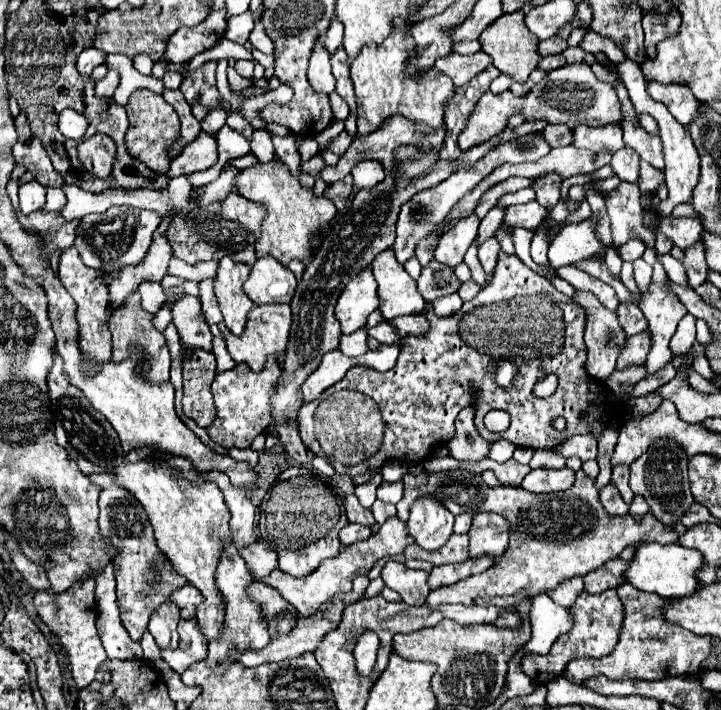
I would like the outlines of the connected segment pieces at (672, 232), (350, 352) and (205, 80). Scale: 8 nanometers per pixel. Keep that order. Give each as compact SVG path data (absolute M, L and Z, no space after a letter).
M660 217L658 231L670 237L676 247L686 249L698 241L702 227L696 217Z
M360 329L360 331L352 333L352 335L342 335L338 349L340 349L340 353L344 353L346 357L358 357L358 355L362 355L362 353L368 351L366 339L368 339L366 329Z
M204 63L198 71L194 71L192 75L184 77L184 83L180 87L180 91L184 93L186 101L190 105L194 103L202 103L208 109L224 109L226 113L230 113L230 105L228 101L224 101L218 93L216 87L216 63Z

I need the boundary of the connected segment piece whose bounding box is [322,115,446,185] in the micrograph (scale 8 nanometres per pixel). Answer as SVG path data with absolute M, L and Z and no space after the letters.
M394 115L392 119L386 119L386 123L382 123L376 131L372 131L372 133L368 133L368 135L364 135L364 137L356 137L356 139L352 141L352 145L348 147L348 151L342 155L342 159L336 163L336 167L328 167L328 169L324 171L326 175L322 175L322 177L324 177L324 181L326 181L328 185L332 185L334 181L346 177L346 175L352 171L352 167L354 167L358 161L362 161L362 159L376 159L376 161L380 161L380 163L384 165L386 171L390 171L390 169L398 163L396 157L394 157L394 149L396 149L398 145L402 145L402 143L416 143L416 145L420 145L426 153L430 153L432 149L434 149L434 151L440 151L442 141L444 141L444 137L446 137L444 133L446 133L446 125L444 125L444 127L438 127L436 131L432 131L430 127L424 127L424 125L420 125L420 123L408 123L408 119L404 119L402 115Z

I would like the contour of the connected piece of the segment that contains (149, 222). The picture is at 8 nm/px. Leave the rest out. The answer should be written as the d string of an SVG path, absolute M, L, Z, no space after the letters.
M112 207L100 215L86 215L76 229L76 243L74 247L80 251L82 261L88 267L104 269L104 271L118 271L126 265L136 265L144 259L150 243L152 233L160 225L162 217L154 211L134 209L134 207Z

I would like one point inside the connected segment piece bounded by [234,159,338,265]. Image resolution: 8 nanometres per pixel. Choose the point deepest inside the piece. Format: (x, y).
(293, 213)

